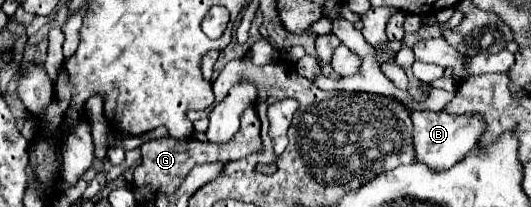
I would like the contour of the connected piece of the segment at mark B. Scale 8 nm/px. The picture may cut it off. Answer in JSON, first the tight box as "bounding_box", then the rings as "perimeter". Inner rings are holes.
{"bounding_box":[411,110,485,172],"perimeter":[[[443,110],[439,112],[417,112],[411,114],[413,120],[413,146],[415,146],[415,156],[419,162],[427,164],[435,172],[449,170],[455,166],[459,160],[465,158],[467,152],[471,152],[477,146],[477,138],[481,136],[481,130],[485,130],[481,118],[469,116],[469,118],[453,118],[451,114],[445,114]]]}

